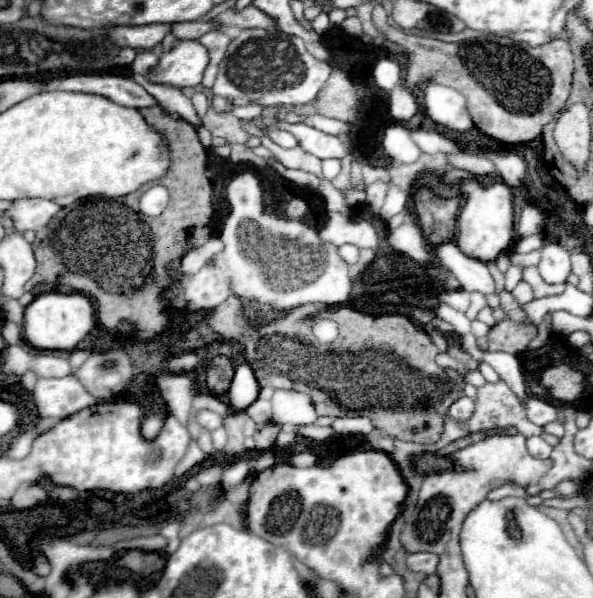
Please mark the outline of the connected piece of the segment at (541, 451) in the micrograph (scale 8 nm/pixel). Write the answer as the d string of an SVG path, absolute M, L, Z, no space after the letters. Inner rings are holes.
M536 435L526 439L526 447L532 453L532 457L550 457L550 451L552 451L552 447L542 437L536 437Z

